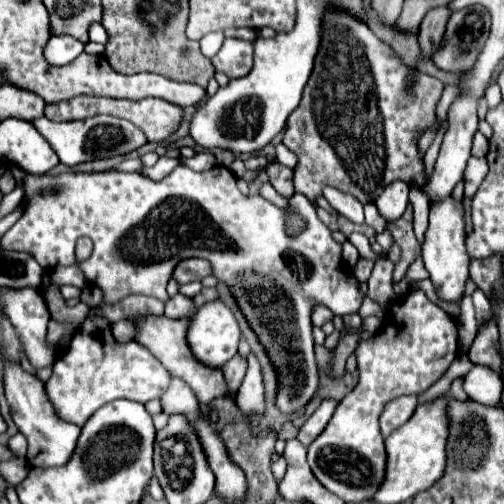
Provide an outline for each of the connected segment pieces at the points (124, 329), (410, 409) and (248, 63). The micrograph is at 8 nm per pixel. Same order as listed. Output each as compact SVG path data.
M120 320L112 325L112 334L119 342L131 341L136 333L136 325L132 320Z
M400 396L400 398L394 398L392 402L388 402L382 416L380 416L380 432L382 432L382 436L386 438L396 428L406 424L408 418L414 414L416 404L418 404L416 396Z
M226 38L220 52L212 58L212 64L216 72L224 72L228 78L242 78L252 68L252 44Z

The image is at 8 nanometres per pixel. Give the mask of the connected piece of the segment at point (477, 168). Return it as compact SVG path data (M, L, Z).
M470 158L468 160L468 166L466 166L466 172L464 172L464 180L466 180L466 200L472 200L478 186L482 184L484 176L488 172L488 164L484 158Z

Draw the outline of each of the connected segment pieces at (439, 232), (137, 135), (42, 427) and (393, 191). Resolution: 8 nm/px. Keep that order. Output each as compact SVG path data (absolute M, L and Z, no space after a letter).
M452 194L440 202L430 204L430 224L422 242L422 260L436 288L436 294L448 302L460 302L464 284L468 278L470 254L466 252L466 230L464 230L464 202Z
M94 116L86 120L76 120L76 122L52 122L46 118L36 118L32 124L48 140L52 150L58 154L60 162L66 166L76 166L80 162L88 162L96 158L122 156L132 150L138 150L148 142L142 130L138 130L138 126L116 116Z
M4 362L4 388L12 418L18 424L20 432L28 438L28 462L36 468L56 468L66 464L78 444L78 436L82 430L76 424L64 422L54 414L54 408L46 398L44 384L36 376L26 374L18 364Z
M396 180L394 184L388 184L386 190L378 196L378 200L374 202L380 210L380 214L388 220L394 222L396 218L400 218L408 206L408 184L402 184L400 180Z

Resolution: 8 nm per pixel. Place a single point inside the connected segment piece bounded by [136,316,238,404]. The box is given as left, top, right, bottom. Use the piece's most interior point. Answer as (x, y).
(166, 339)

